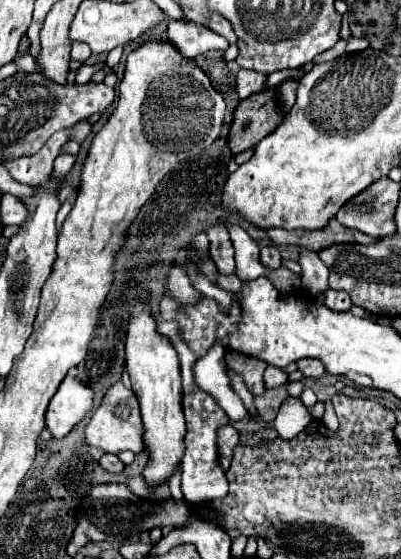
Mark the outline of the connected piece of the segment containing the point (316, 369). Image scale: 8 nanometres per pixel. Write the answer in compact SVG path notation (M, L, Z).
M300 359L298 369L304 373L304 377L312 377L312 379L322 377L322 373L324 373L322 361L316 361L316 359Z

